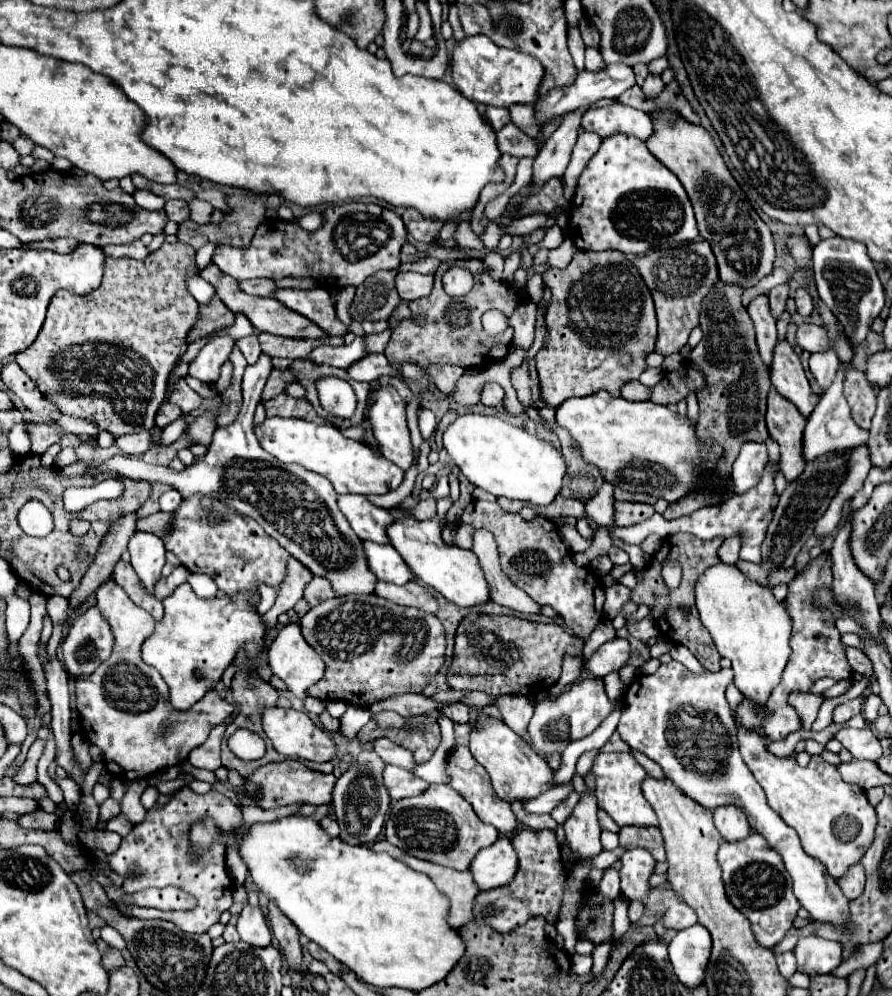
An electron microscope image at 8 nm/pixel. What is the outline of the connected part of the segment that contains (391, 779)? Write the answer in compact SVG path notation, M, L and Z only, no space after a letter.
M390 764L384 770L384 782L388 786L388 792L390 792L392 800L420 796L422 792L426 792L430 788L430 784L424 782L422 778L416 778L414 774L410 774L406 770L400 770L396 766L390 766Z

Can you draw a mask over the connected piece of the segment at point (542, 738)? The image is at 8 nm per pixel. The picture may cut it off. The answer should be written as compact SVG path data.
M584 678L574 682L572 688L560 694L554 702L544 694L540 694L536 700L538 704L528 724L528 734L534 742L534 748L546 754L564 752L564 746L568 746L568 742L592 734L600 726L600 722L608 716L608 710L612 710L614 706L606 696L604 680L600 678Z

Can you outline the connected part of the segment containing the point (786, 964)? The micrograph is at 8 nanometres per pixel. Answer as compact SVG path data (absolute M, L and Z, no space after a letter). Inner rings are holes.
M794 952L778 954L776 960L778 960L778 970L780 970L780 974L788 980L788 978L796 972L796 958L794 958Z

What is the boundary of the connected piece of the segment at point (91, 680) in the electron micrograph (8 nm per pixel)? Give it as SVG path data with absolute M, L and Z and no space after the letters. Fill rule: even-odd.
M108 580L104 586L100 586L100 590L96 592L96 600L98 600L96 606L98 606L100 614L106 618L106 622L112 628L114 648L112 648L112 656L104 664L100 664L94 674L76 682L76 704L78 704L82 734L88 738L88 742L96 744L102 750L104 766L106 766L106 770L110 770L110 774L114 778L118 778L118 780L148 778L154 772L160 772L164 768L184 762L196 746L206 742L210 730L216 724L222 724L228 716L232 716L234 706L230 702L226 702L226 698L222 698L216 690L208 690L204 694L204 698L200 702L196 702L192 708L176 710L168 700L168 686L164 684L162 676L158 674L156 668L144 664L144 660L140 656L140 648L142 648L144 640L150 638L154 632L154 624L156 624L154 618L144 608L136 606L128 598L128 594L124 594L124 590L120 590L120 586L116 586L116 582L112 582L112 580Z

